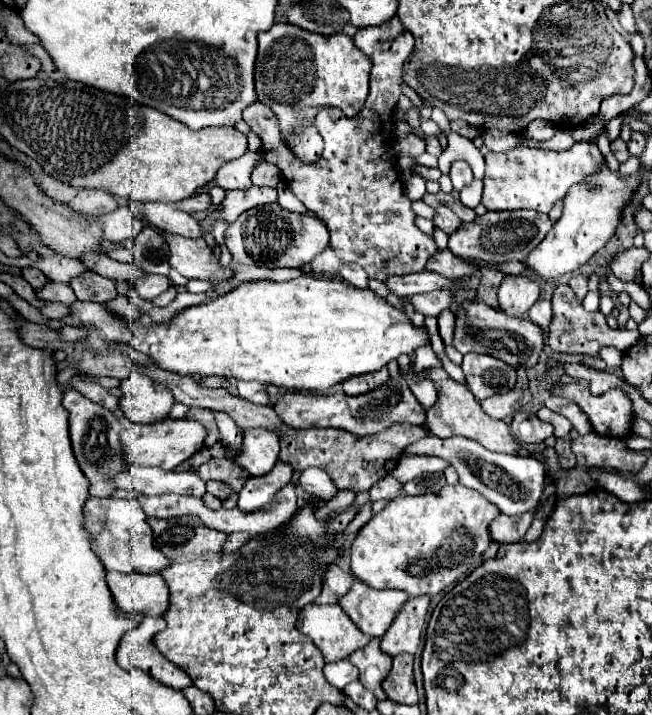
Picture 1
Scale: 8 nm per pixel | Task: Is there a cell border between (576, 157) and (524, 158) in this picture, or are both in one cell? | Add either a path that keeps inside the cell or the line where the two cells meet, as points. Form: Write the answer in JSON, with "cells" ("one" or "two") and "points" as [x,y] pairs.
{"cells":"one","points":[[549,163]]}

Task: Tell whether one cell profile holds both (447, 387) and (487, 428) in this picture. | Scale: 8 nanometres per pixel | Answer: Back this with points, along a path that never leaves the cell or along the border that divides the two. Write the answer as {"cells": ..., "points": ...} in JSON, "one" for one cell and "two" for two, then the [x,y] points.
{"cells":"one","points":[[471,405]]}

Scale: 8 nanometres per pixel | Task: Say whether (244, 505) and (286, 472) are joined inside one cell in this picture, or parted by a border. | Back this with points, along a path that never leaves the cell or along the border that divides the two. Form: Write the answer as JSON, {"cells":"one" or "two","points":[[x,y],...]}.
{"cells":"one","points":[[259,497]]}

